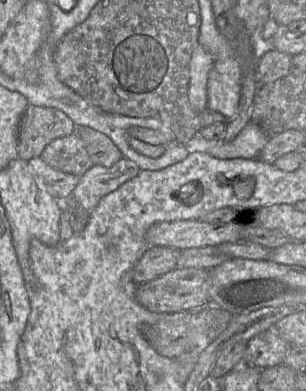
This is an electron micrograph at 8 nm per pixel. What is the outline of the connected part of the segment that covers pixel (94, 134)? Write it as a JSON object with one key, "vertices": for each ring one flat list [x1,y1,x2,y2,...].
{"vertices":[[83,126,77,128,77,134,84,142,89,157,95,165,110,167,123,157,119,148,104,133]]}

